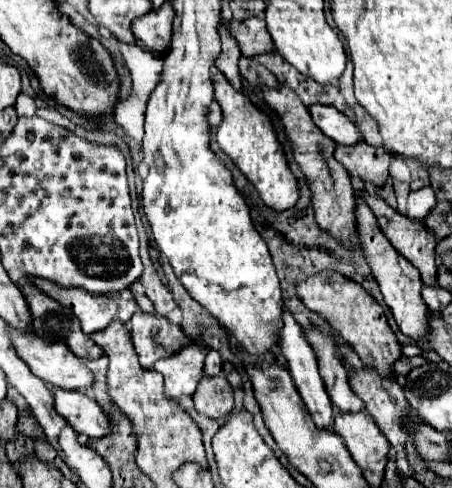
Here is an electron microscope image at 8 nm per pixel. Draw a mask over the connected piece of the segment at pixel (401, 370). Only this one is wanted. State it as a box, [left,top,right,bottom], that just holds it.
[393,357,423,379]

